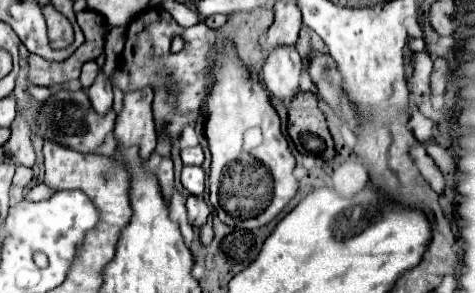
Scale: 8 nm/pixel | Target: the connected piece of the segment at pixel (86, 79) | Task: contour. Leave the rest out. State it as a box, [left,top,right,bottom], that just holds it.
[81,62,99,90]

